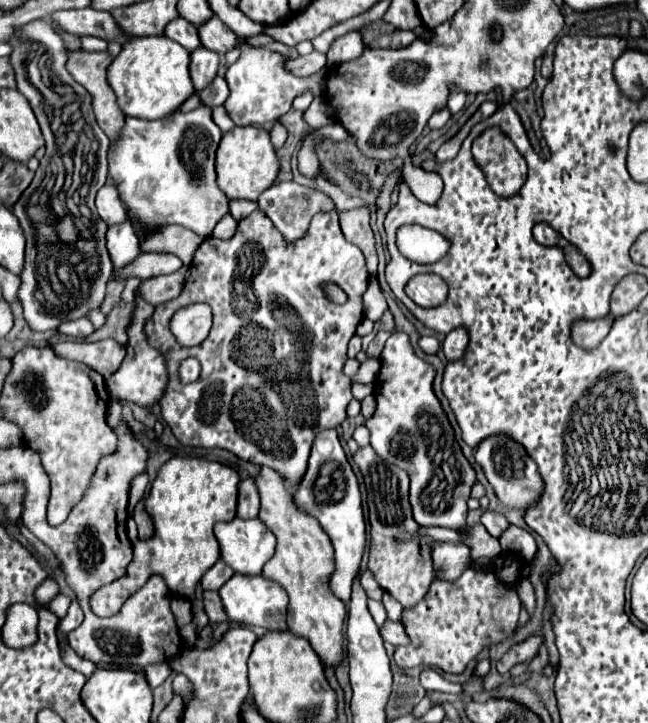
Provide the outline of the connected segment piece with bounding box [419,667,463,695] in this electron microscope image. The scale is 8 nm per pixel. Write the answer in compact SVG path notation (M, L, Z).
M425 667L425 669L421 671L419 681L421 681L421 685L423 685L427 691L443 691L443 693L453 693L453 695L463 693L463 687L461 687L461 685L449 683L449 681L443 679L435 669L429 669L429 667Z

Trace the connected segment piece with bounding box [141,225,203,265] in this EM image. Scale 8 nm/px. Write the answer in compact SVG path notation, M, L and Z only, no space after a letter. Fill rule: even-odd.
M179 225L163 227L141 241L141 251L155 251L155 253L173 253L177 255L183 265L191 265L197 247L203 243L203 237L183 229Z

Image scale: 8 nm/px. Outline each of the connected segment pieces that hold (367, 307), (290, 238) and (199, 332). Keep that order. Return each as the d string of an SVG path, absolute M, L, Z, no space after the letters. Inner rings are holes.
M371 279L369 289L363 293L363 315L371 321L377 321L385 311L387 311L387 301L383 297L383 291L377 279Z
M283 181L283 183L275 183L273 187L269 187L261 197L259 197L259 209L265 211L269 215L269 219L275 223L275 227L279 229L279 233L283 235L283 239L287 239L287 243L293 243L297 239L301 239L307 233L307 227L313 219L315 213L319 211L331 211L333 201L321 193L315 187L303 187L295 181Z
M193 303L181 307L171 319L171 333L181 345L199 345L211 331L213 317L207 303Z

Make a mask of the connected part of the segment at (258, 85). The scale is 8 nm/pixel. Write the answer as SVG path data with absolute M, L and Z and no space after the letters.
M243 39L237 45L241 49L241 57L227 69L225 81L229 85L229 97L223 103L227 115L235 125L265 125L275 123L281 115L291 109L291 103L303 91L313 91L315 97L323 97L323 75L327 69L315 73L313 77L295 77L289 71L283 71L283 55L269 51L267 47L251 47L245 45Z

